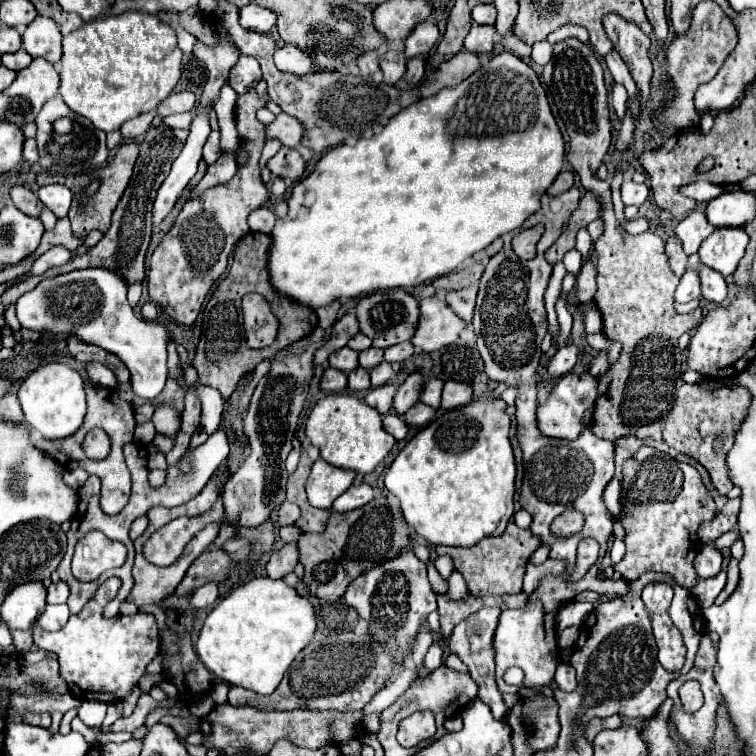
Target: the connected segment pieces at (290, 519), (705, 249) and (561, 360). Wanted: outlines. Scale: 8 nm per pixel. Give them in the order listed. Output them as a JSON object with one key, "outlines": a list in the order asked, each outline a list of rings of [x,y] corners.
{"outlines":[[[[284,501],[278,511],[277,525],[283,527],[294,524],[300,514],[300,508],[296,504]]],[[[743,227],[715,229],[715,233],[707,237],[699,247],[701,263],[727,277],[737,269],[737,263],[741,261],[747,243],[749,235]]],[[[569,343],[569,345],[561,347],[555,353],[555,357],[549,361],[549,365],[547,365],[549,375],[551,377],[563,377],[563,375],[567,375],[573,369],[577,357],[579,357],[579,347],[575,343]]]]}

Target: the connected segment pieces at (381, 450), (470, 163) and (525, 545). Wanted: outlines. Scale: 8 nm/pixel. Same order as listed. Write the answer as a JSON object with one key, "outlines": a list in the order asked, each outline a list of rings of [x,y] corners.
{"outlines":[[[[331,393],[315,403],[305,423],[305,433],[327,463],[341,469],[353,469],[357,473],[371,473],[395,443],[394,437],[383,429],[377,409],[369,407],[353,395],[341,393]]],[[[505,51],[501,55],[495,55],[487,65],[483,65],[479,71],[469,75],[459,85],[445,87],[441,89],[441,93],[437,93],[437,97],[429,97],[425,101],[417,101],[401,109],[401,113],[389,119],[389,123],[383,127],[379,135],[373,135],[371,139],[359,139],[355,145],[333,147],[317,161],[313,173],[303,177],[299,183],[295,183],[291,197],[287,201],[289,211],[283,219],[277,219],[271,231],[273,245],[267,253],[267,269],[271,275],[271,283],[275,285],[277,291],[281,289],[283,297],[301,301],[303,305],[309,305],[311,309],[319,309],[341,297],[351,299],[351,297],[367,295],[373,291],[385,291],[395,287],[415,287],[429,279],[447,275],[455,271],[463,259],[485,249],[497,237],[519,229],[523,221],[539,209],[539,197],[549,189],[549,185],[555,181],[557,173],[561,171],[563,155],[565,155],[565,143],[551,115],[547,95],[539,83],[537,73],[513,53]]],[[[513,521],[507,525],[505,533],[499,537],[485,537],[485,541],[479,541],[473,545],[473,549],[449,549],[445,545],[437,545],[437,555],[451,555],[455,561],[455,569],[463,575],[469,591],[475,597],[483,595],[503,595],[503,593],[521,593],[523,575],[529,557],[539,547],[537,537],[529,533],[529,529],[519,529]]]]}

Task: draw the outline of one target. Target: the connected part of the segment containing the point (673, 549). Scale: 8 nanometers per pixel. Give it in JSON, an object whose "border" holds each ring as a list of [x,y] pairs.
{"border":[[[641,447],[635,453],[635,457],[623,463],[623,507],[625,507],[625,517],[621,523],[625,527],[627,553],[619,563],[613,565],[613,569],[621,573],[625,581],[635,581],[647,571],[659,571],[671,575],[679,585],[685,585],[685,589],[693,589],[693,585],[697,583],[693,559],[701,547],[697,529],[701,523],[711,521],[717,515],[717,505],[709,489],[703,485],[699,471],[691,463],[681,463],[665,453],[659,453],[657,449]]]}

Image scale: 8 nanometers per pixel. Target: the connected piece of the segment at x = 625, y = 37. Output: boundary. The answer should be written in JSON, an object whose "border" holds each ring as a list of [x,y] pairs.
{"border":[[[609,13],[603,17],[603,27],[609,35],[609,39],[615,45],[615,51],[623,57],[625,65],[629,67],[633,79],[637,81],[641,89],[641,105],[647,103],[649,91],[651,91],[651,59],[649,59],[649,37],[637,29],[637,25],[627,23],[625,19]]]}

